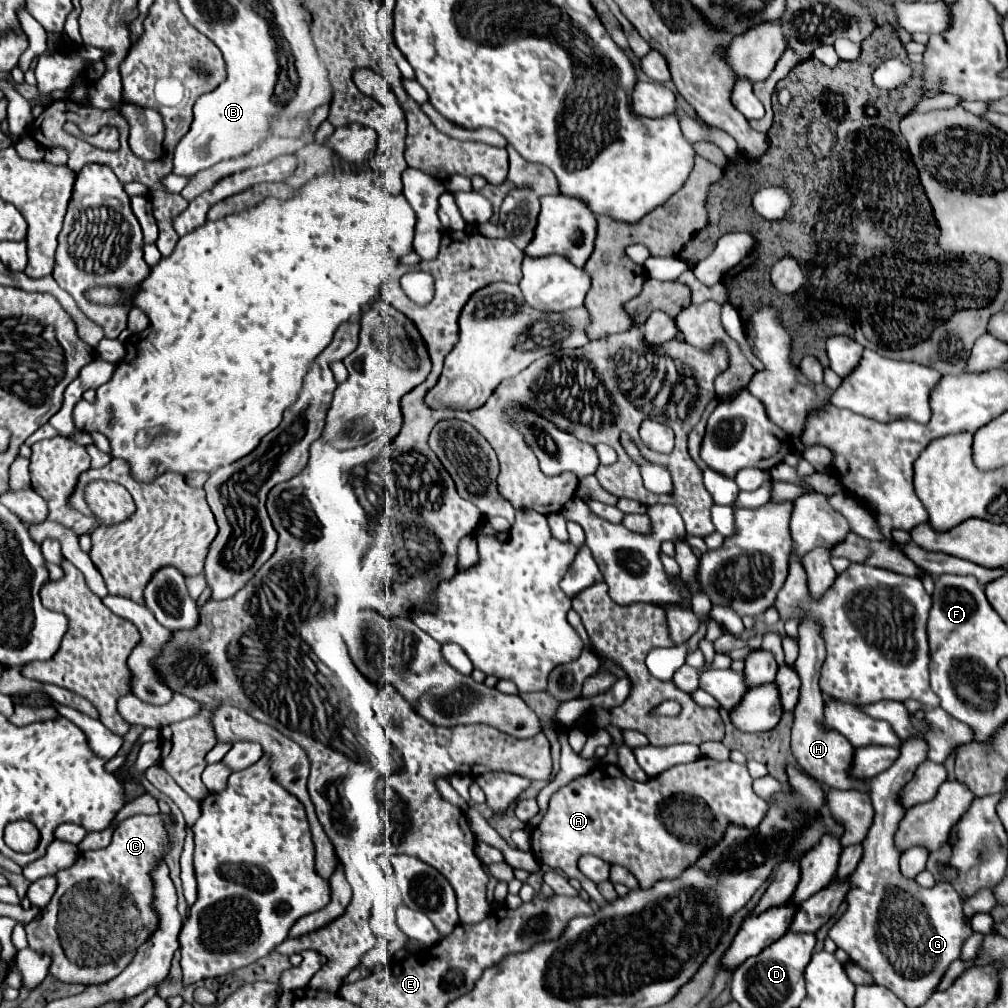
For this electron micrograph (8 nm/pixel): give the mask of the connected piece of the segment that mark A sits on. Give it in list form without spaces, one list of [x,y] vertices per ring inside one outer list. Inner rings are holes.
[[[699,757],[693,761],[693,765],[671,767],[647,783],[629,779],[617,765],[597,763],[587,775],[573,779],[551,797],[545,817],[531,831],[531,849],[537,861],[549,865],[551,869],[563,871],[569,879],[578,879],[590,899],[601,907],[607,904],[607,900],[597,885],[579,870],[577,863],[581,855],[591,853],[611,865],[623,865],[637,877],[641,889],[649,889],[661,879],[679,877],[685,867],[699,861],[705,849],[711,849],[717,841],[721,841],[721,837],[725,837],[725,829],[729,829],[729,825],[757,829],[757,825],[765,819],[769,805],[755,795],[751,785],[753,779],[747,771],[747,765],[713,761],[709,757]]]

